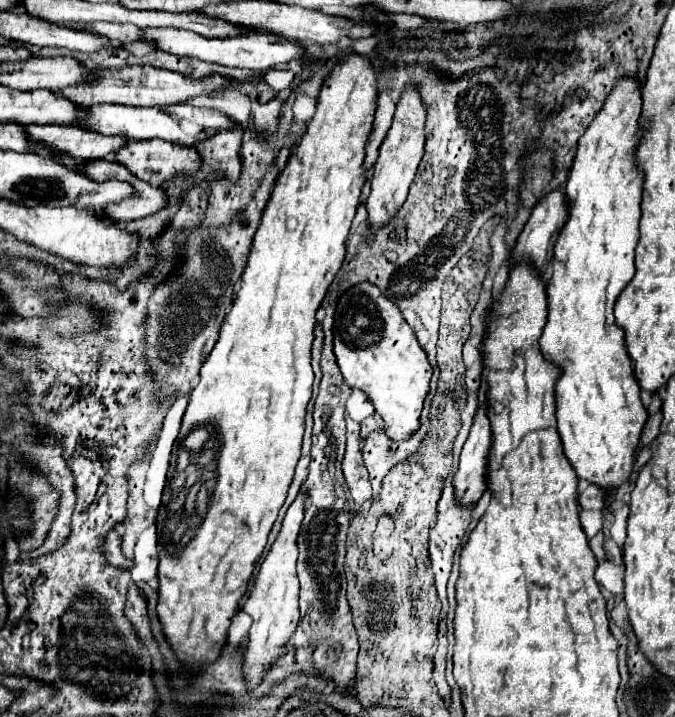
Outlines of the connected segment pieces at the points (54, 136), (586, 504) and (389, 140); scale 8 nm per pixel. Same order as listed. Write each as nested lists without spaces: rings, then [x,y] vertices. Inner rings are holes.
[[[28,125],[26,133],[34,141],[42,141],[46,149],[58,149],[58,153],[70,153],[72,157],[104,159],[126,145],[126,137],[106,137],[100,133],[84,131],[72,125]]]
[[[588,487],[586,491],[582,491],[580,493],[580,505],[582,505],[582,509],[604,509],[602,489]]]
[[[408,85],[398,101],[392,127],[388,129],[386,139],[380,145],[380,155],[374,165],[372,191],[366,201],[366,211],[368,219],[372,221],[372,229],[386,225],[392,217],[396,217],[396,211],[406,201],[408,187],[414,181],[414,175],[424,155],[424,125],[426,125],[426,105],[422,103],[422,97],[416,91],[416,87]]]

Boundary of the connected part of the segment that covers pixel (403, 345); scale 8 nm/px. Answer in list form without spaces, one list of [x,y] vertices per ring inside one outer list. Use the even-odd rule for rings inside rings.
[[[358,283],[340,295],[334,315],[334,355],[346,385],[364,391],[368,399],[374,403],[376,411],[384,421],[388,437],[394,441],[408,439],[418,429],[418,417],[428,393],[432,367],[426,359],[424,349],[418,345],[412,327],[400,315],[398,305],[392,303],[376,285]]]

